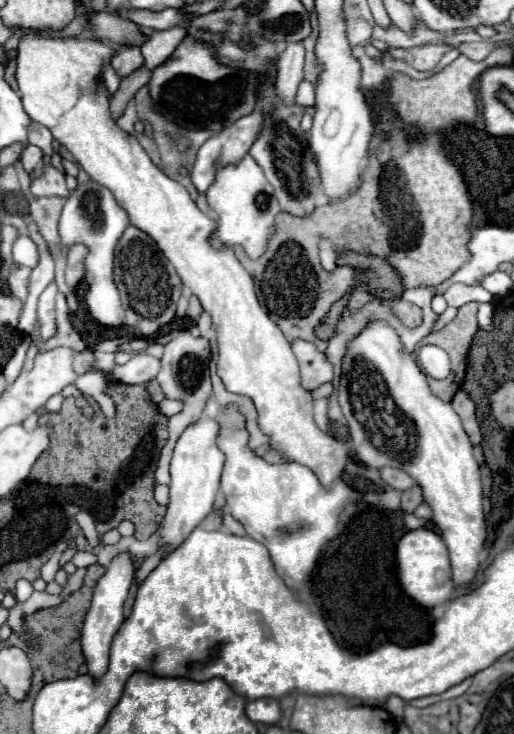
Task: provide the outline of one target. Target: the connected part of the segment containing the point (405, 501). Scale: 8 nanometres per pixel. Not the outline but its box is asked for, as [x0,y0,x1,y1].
[402,484,422,512]

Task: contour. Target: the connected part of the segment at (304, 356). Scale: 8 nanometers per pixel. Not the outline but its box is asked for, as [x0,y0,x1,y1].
[292,340,334,390]

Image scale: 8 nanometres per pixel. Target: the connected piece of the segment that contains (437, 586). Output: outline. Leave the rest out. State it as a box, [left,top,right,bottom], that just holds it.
[396,528,454,608]

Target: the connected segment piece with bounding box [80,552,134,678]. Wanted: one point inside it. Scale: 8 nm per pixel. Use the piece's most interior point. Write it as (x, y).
(105, 615)

